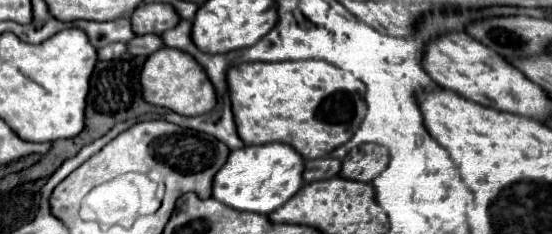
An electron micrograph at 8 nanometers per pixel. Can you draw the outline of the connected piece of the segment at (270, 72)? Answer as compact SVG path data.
M299 60L299 62L245 62L227 70L227 88L231 110L237 124L237 134L245 144L283 142L293 146L305 160L321 158L343 142L347 142L359 128L365 116L365 86L349 72L327 64L325 60Z

